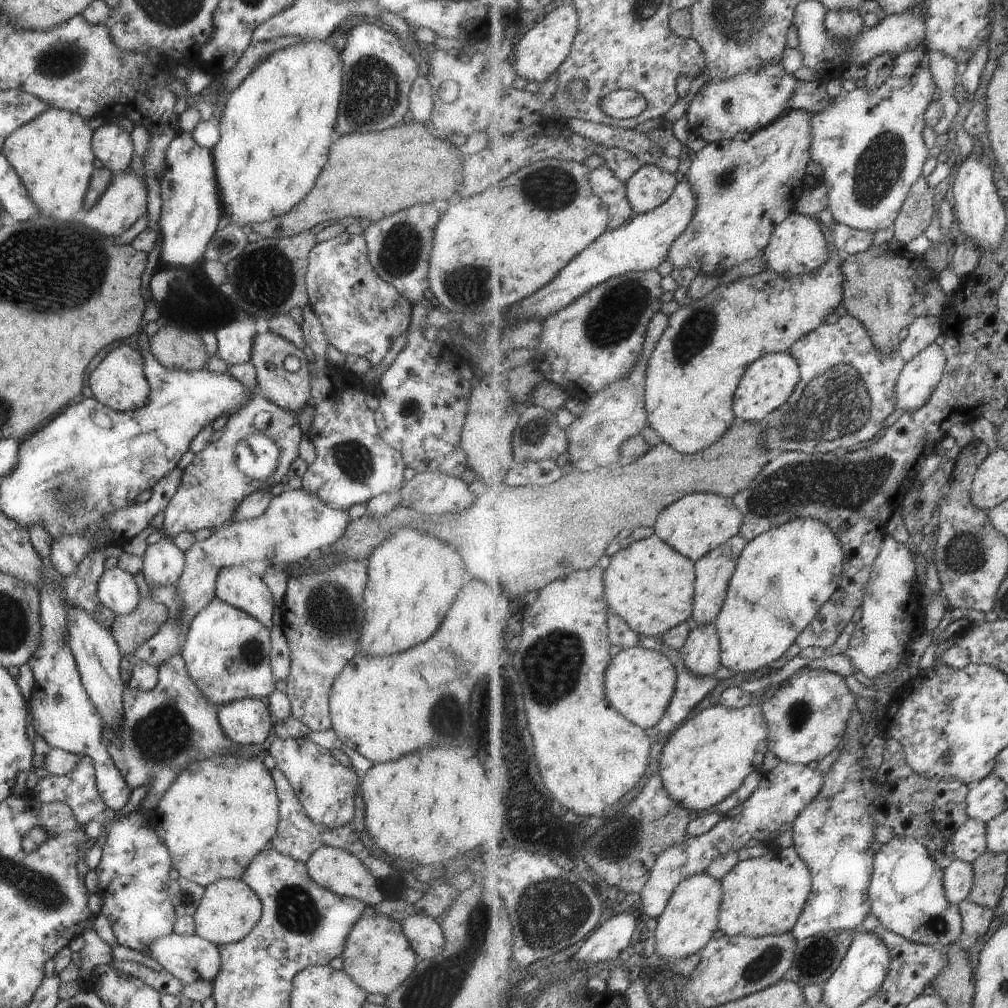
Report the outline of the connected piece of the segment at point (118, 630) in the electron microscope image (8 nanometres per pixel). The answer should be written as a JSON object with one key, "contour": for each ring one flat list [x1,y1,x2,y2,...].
{"contour":[[140,597,137,606,126,615,116,615,110,626,122,657,131,660,132,652,143,644,160,624,168,619,168,611,153,598]]}

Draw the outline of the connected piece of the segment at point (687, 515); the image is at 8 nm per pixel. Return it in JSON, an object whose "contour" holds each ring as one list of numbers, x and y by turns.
{"contour":[[695,493,680,498,660,514,655,534,668,541,677,552,697,562,738,535,744,518,744,512,737,508,733,499,715,493]]}

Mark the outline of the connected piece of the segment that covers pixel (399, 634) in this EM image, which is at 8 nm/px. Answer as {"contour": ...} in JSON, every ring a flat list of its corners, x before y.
{"contour":[[396,528,368,554,367,580,362,592,365,614,356,653,392,655,403,652,437,630,465,572,461,558,451,544,439,542,421,530]]}

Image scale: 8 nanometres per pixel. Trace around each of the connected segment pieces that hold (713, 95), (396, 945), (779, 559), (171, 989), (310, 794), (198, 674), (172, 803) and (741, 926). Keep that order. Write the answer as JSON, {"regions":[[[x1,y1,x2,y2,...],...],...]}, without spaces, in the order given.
{"regions":[[[781,63,766,65,762,69,749,69,731,80,706,82,685,114,693,132,708,143,731,140,739,132,760,131,789,111,788,100,794,98,798,82,795,76,785,72]],[[373,915,359,918,350,928,340,954,342,971,366,993,387,996,395,990,418,963,414,950,403,934,400,921,388,916]],[[799,517,749,541,739,557,724,607,714,622,720,632,722,666,733,672,757,672,777,662,789,648,795,646,797,637,817,618,824,604,840,588,844,560,844,548,839,537,827,523,813,517]],[[112,960,109,964,124,975,142,980,147,986,153,987,160,995,172,994,177,997,180,990,184,987,180,980,171,976,163,968,157,972,134,961]],[[275,737,265,752,268,760,283,772,306,815,317,825,337,828,351,823,353,799,359,773,342,766,337,759,309,737,282,739]],[[215,596,190,622,180,655,190,680,215,707,247,697,263,698,274,690,275,679,270,669,270,629]],[[231,754,191,761,162,792,159,802,147,819,157,838,166,846,170,864,180,877,202,887,219,879,239,879,250,860,269,845,276,833,278,798,270,766,265,760,239,755,235,757]],[[793,845,787,849,769,846,766,854,761,857,739,861,721,881,724,892,719,934,730,937,764,937,792,932,812,892,812,872]]]}

